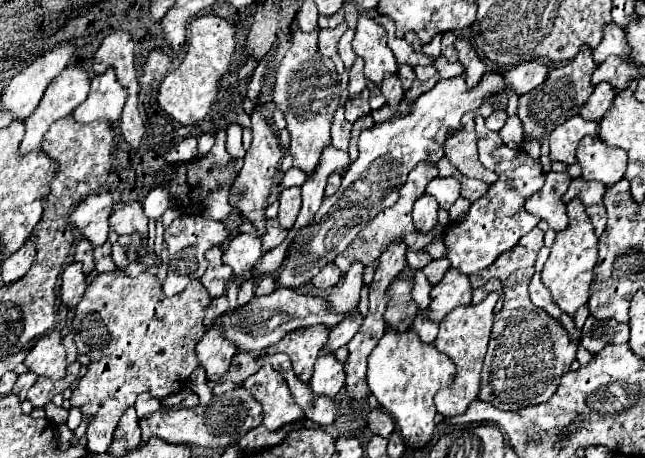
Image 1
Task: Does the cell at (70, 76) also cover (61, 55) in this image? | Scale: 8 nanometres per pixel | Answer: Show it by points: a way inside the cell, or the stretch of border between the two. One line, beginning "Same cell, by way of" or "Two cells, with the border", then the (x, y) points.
Two cells, with the border (26, 120), (39, 106), (47, 87), (53, 82), (53, 79), (72, 63)

